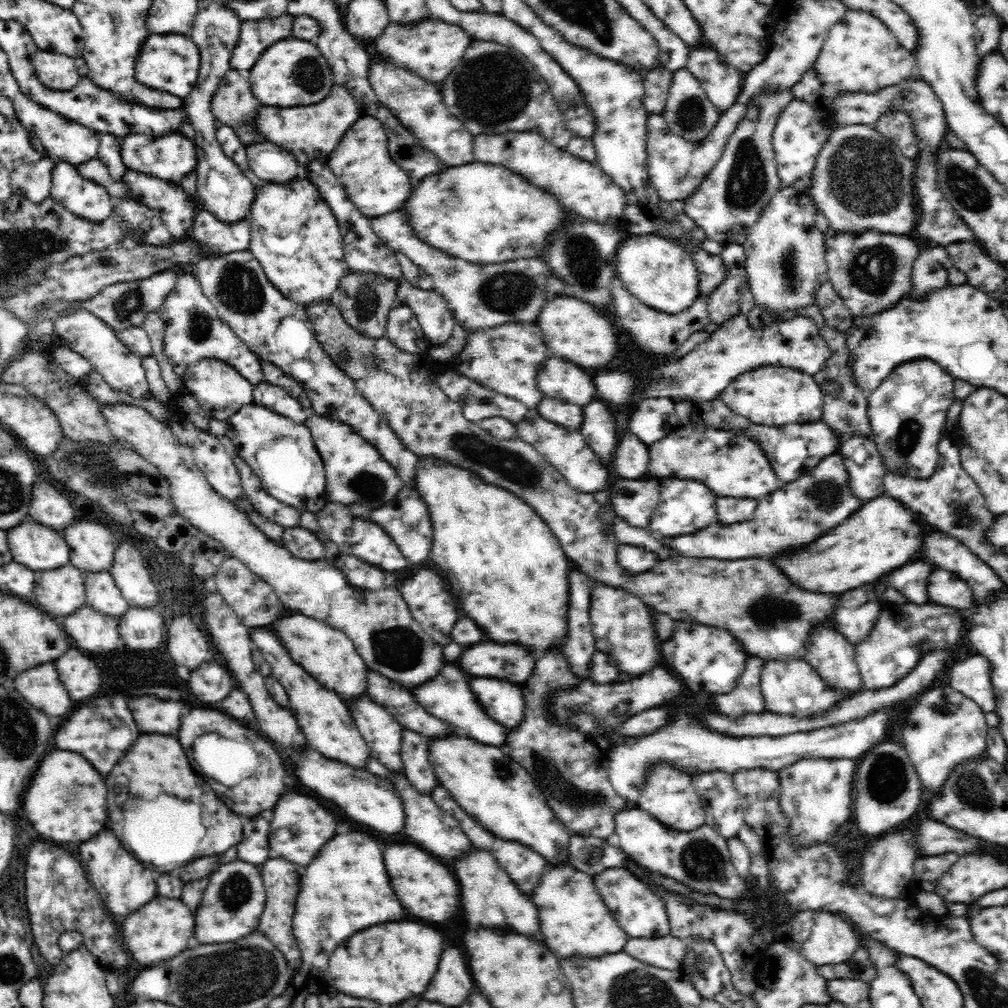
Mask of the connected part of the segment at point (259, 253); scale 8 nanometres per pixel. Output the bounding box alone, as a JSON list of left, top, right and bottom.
[249,175,348,308]

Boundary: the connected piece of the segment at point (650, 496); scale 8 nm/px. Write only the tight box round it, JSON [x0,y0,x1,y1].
[609,480,661,529]

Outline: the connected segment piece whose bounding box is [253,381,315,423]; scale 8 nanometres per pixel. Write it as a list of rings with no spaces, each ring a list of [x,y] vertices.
[[[265,381],[254,387],[253,402],[270,408],[272,412],[286,416],[297,423],[303,423],[315,415],[312,407],[302,405],[298,399],[290,396],[285,388]]]

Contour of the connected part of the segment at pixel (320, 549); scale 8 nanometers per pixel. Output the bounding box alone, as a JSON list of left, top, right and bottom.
[280,527,325,561]

